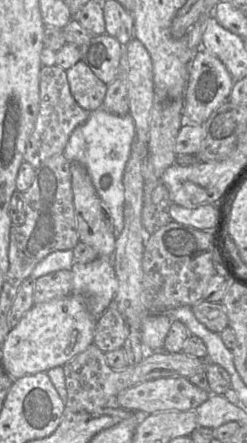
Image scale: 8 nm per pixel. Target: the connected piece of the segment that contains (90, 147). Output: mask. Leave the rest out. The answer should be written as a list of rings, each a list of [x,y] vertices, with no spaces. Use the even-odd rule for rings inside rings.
[[[100,108],[90,112],[88,119],[74,129],[63,151],[63,155],[69,162],[79,162],[87,169],[101,205],[111,221],[115,237],[118,237],[124,228],[123,176],[135,137],[135,123],[129,113],[116,115]],[[104,175],[112,178],[112,183],[107,189],[101,187],[101,178]]]

